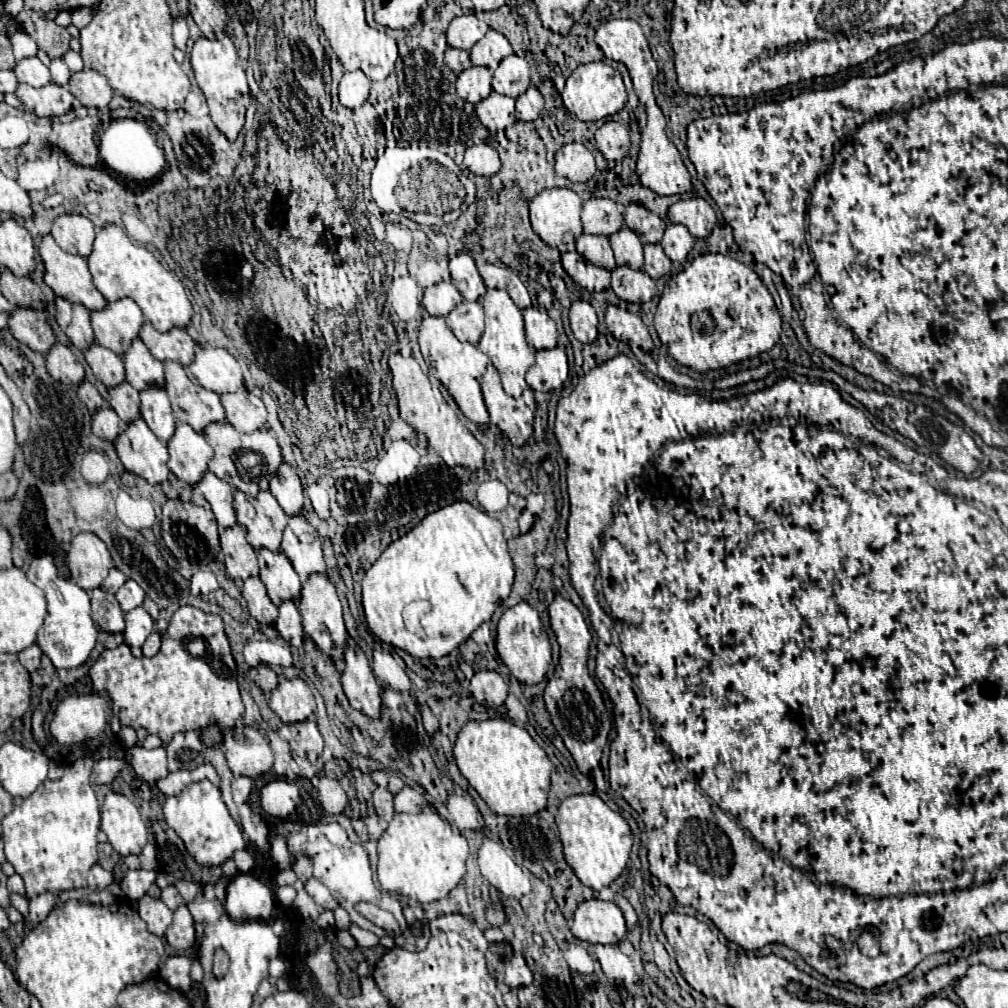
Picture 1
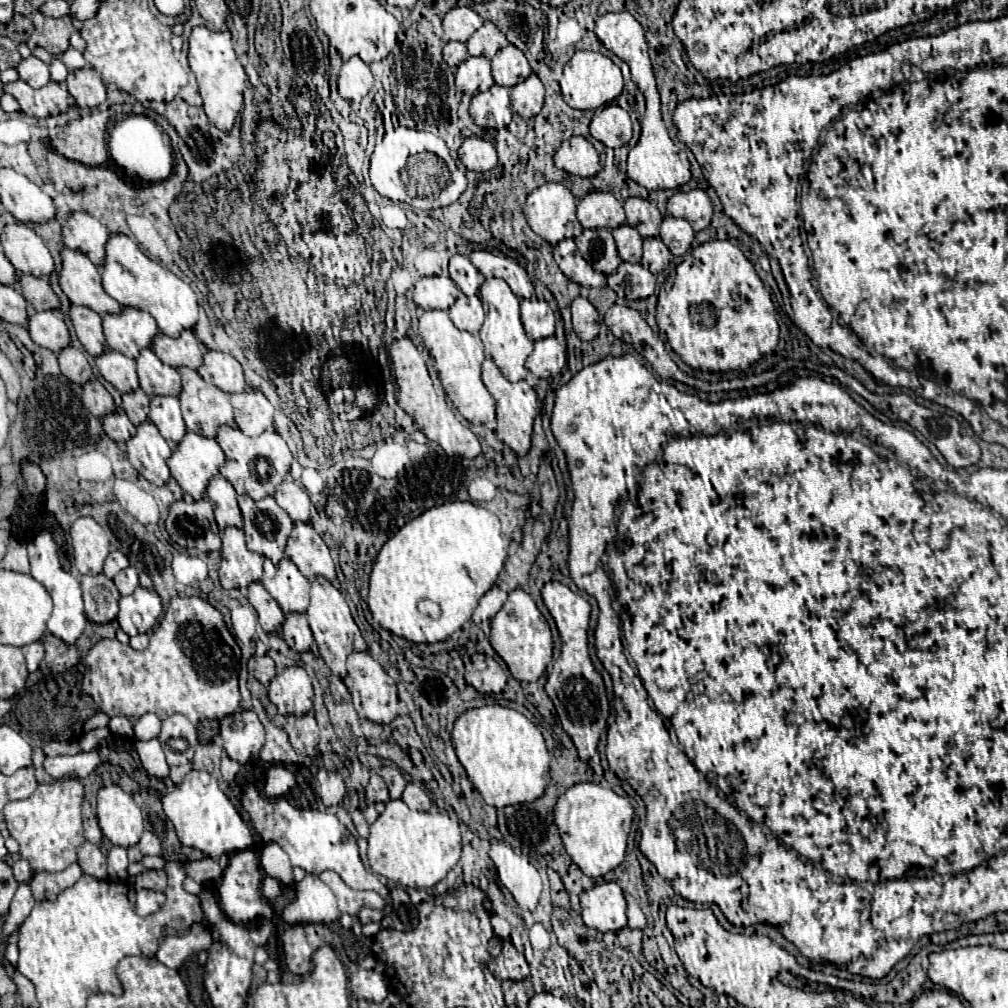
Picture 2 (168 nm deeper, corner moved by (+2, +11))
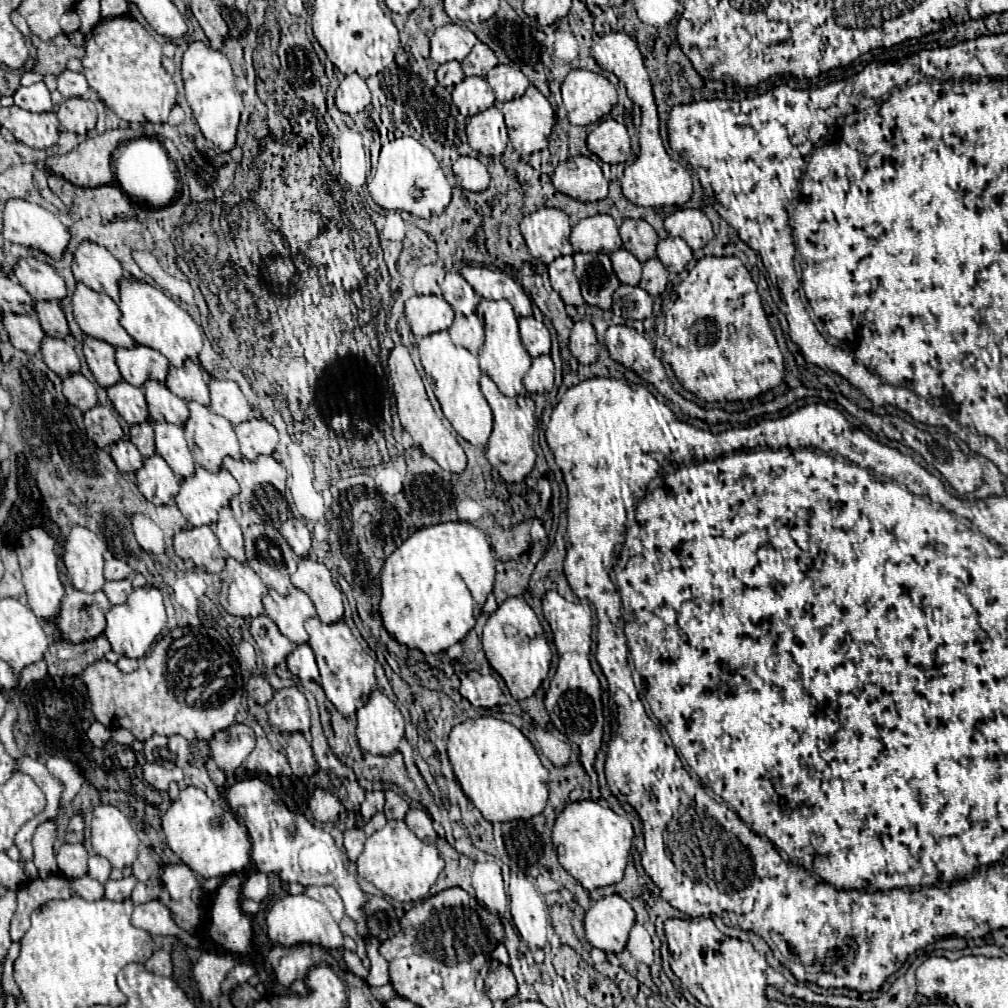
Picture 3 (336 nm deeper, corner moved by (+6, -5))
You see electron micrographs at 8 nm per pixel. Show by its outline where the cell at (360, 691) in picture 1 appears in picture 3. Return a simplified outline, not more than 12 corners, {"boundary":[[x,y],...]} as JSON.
{"boundary":[[378,688],[356,712],[360,748],[394,754],[404,736],[398,706]]}

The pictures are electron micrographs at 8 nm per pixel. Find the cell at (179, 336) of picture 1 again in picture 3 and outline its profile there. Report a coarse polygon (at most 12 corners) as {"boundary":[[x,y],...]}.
{"boundary":[[194,360],[170,366],[164,384],[186,402],[210,402],[202,368]]}

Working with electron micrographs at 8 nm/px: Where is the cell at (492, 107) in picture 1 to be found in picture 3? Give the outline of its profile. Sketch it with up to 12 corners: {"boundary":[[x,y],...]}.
{"boundary":[[498,106],[474,114],[466,126],[468,144],[498,156],[508,144]]}

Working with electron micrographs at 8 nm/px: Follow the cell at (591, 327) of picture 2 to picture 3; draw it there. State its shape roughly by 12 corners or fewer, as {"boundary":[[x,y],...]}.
{"boundary":[[588,320],[574,324],[570,352],[580,364],[598,358],[598,340]]}

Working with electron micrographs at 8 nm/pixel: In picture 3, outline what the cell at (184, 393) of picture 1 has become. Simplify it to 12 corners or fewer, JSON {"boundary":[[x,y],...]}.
{"boundary":[[194,400],[184,432],[196,464],[242,456],[232,424]]}

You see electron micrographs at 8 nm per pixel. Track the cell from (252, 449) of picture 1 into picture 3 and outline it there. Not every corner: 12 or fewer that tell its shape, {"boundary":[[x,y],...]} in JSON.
{"boundary":[[272,456],[222,462],[240,484],[242,524],[290,516],[286,468]]}

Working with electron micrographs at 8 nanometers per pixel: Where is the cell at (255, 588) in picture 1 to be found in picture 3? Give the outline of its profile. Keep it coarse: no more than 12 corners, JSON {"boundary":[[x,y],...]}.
{"boundary":[[266,614],[250,632],[266,668],[280,664],[294,644]]}

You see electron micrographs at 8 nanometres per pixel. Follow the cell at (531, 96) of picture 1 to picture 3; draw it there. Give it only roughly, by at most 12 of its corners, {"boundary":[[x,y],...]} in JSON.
{"boundary":[[530,86],[504,102],[514,150],[522,156],[548,146],[554,110]]}

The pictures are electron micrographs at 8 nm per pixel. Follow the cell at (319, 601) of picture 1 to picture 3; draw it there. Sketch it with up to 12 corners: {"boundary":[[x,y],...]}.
{"boundary":[[306,620],[328,700],[354,714],[374,660],[344,622]]}

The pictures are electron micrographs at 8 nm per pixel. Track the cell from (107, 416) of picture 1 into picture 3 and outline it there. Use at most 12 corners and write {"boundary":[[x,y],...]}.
{"boundary":[[130,440],[110,446],[120,470],[136,472],[142,454]]}

